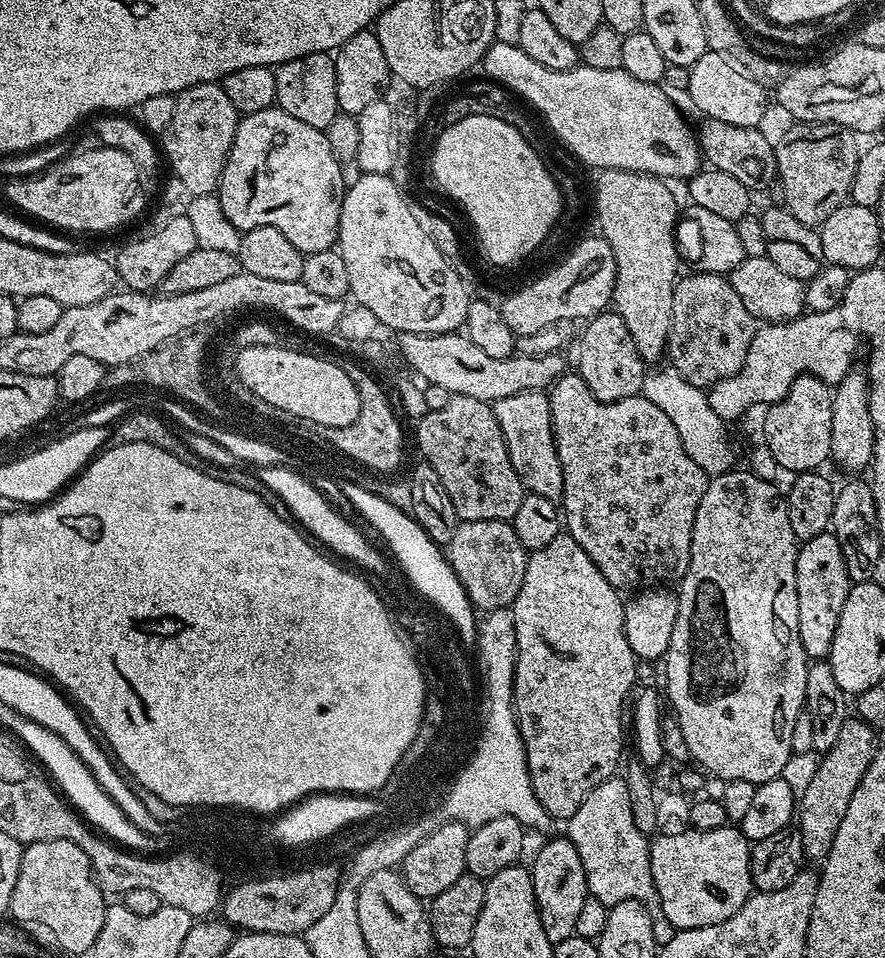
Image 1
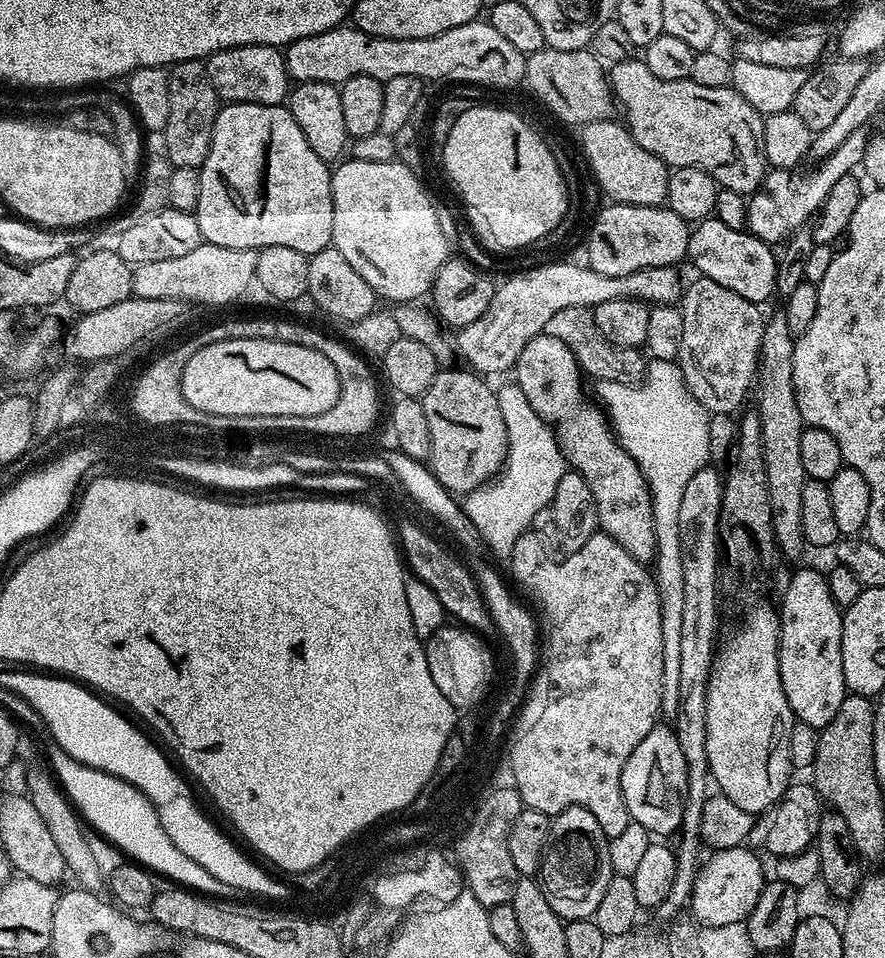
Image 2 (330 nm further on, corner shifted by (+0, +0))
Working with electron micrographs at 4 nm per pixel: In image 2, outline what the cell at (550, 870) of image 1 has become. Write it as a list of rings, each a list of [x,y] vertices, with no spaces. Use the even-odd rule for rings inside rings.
[[[570,806],[553,819],[542,850],[538,883],[542,894],[546,894],[546,902],[550,902],[561,920],[590,920],[594,910],[598,910],[598,902],[602,902],[602,894],[606,894],[606,886],[610,886],[614,874],[609,839],[602,826],[598,826],[598,818],[582,806]]]

